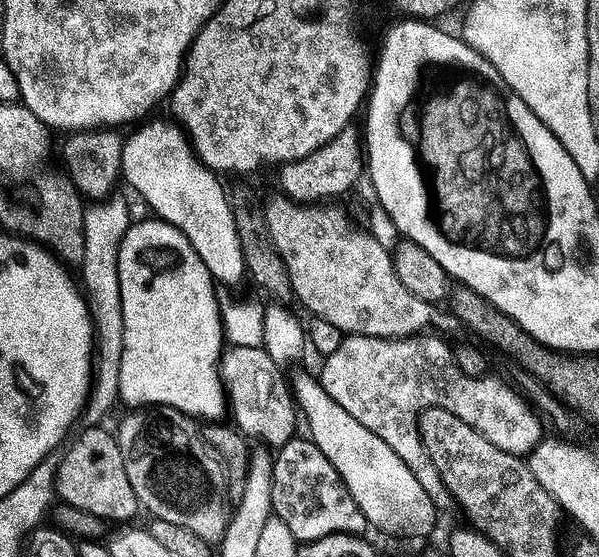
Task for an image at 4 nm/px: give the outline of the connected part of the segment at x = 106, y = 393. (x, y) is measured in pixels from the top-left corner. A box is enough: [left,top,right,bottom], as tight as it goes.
[84,199,131,427]

